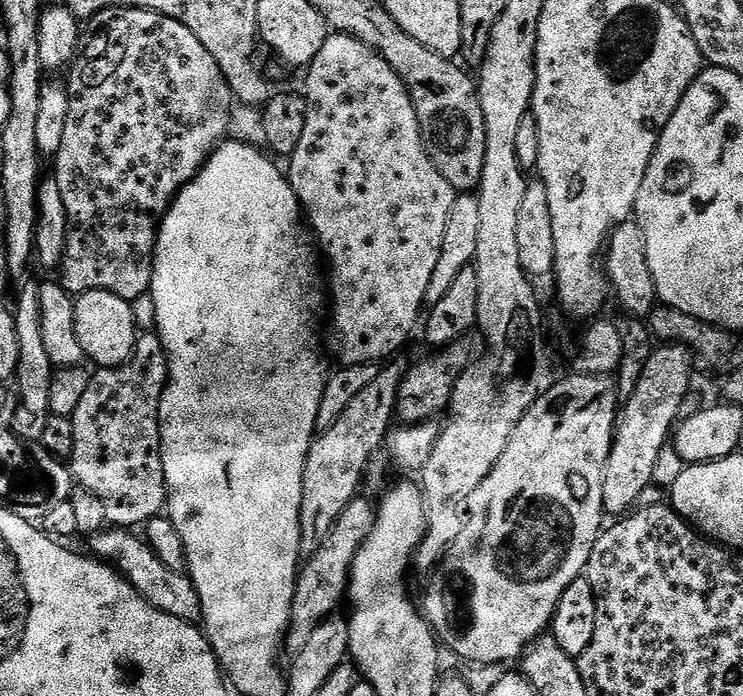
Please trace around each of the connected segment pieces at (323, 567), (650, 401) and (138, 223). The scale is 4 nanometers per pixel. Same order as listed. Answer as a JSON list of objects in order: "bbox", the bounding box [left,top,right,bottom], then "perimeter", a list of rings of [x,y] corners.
[{"bbox":[286,498,377,654],"perimeter":[[[357,498],[338,514],[330,534],[322,538],[322,546],[314,550],[300,565],[296,573],[294,586],[294,602],[290,606],[288,629],[286,631],[286,648],[289,653],[295,654],[302,646],[306,646],[306,638],[314,635],[314,630],[326,617],[333,615],[336,608],[345,599],[348,590],[348,577],[352,574],[352,563],[358,550],[366,542],[370,530],[376,521],[377,505],[363,498]]]},{"bbox":[602,343,694,518],"perimeter":[[[665,343],[657,348],[648,352],[641,380],[630,400],[618,412],[610,458],[606,462],[602,478],[604,511],[612,518],[623,517],[637,503],[635,500],[653,483],[659,451],[669,443],[681,419],[679,410],[682,400],[694,388],[692,355],[687,347]]]},{"bbox":[54,7,234,302],"perimeter":[[[118,7],[99,12],[94,20],[95,23],[112,24],[108,36],[113,40],[113,44],[101,56],[96,56],[93,60],[86,61],[85,64],[77,63],[67,73],[69,76],[68,80],[66,79],[66,87],[70,110],[66,114],[66,130],[62,133],[60,149],[54,157],[54,163],[56,163],[54,179],[58,190],[62,190],[62,203],[66,206],[66,218],[68,219],[68,233],[64,246],[64,257],[58,269],[58,275],[60,275],[58,283],[67,292],[73,294],[90,290],[106,290],[110,294],[118,294],[118,298],[131,302],[151,289],[152,256],[156,252],[156,234],[160,231],[160,222],[164,219],[164,213],[168,211],[180,191],[202,171],[208,157],[220,147],[222,141],[229,135],[228,123],[232,120],[234,97],[222,70],[218,70],[218,62],[214,62],[214,54],[210,54],[210,50],[206,50],[206,46],[202,46],[202,42],[198,42],[198,38],[194,38],[193,32],[186,26],[182,26],[182,22],[169,16],[159,16],[156,12],[148,12],[144,8]]]}]

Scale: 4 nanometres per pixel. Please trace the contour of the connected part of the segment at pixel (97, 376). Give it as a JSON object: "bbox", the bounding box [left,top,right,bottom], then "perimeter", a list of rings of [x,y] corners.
{"bbox":[70,331,168,530],"perimeter":[[[155,331],[145,332],[137,335],[132,357],[126,363],[91,373],[82,402],[78,402],[78,410],[74,410],[70,418],[74,426],[74,450],[70,457],[72,479],[102,502],[109,525],[132,530],[165,511],[168,487],[160,449],[160,399],[167,382],[168,355],[159,335]]]}

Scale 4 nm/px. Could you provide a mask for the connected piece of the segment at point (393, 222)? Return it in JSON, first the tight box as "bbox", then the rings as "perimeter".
{"bbox":[286,34,458,365],"perimeter":[[[339,34],[329,35],[322,50],[318,50],[318,54],[311,64],[307,65],[307,72],[308,77],[305,78],[304,89],[302,89],[302,95],[308,101],[306,126],[302,129],[302,139],[298,142],[294,154],[287,161],[286,175],[292,184],[294,194],[300,200],[300,207],[310,225],[311,235],[314,237],[323,259],[325,256],[329,266],[332,267],[330,308],[332,304],[332,320],[336,323],[337,334],[340,335],[340,341],[336,344],[336,356],[340,359],[339,363],[346,365],[384,362],[395,357],[399,353],[396,351],[407,342],[408,335],[415,328],[417,331],[418,321],[421,319],[422,309],[425,307],[426,286],[430,286],[430,274],[434,274],[434,266],[438,266],[438,254],[442,254],[442,237],[446,235],[446,218],[450,214],[450,206],[454,206],[458,193],[456,189],[449,186],[446,178],[442,178],[442,174],[438,174],[434,162],[429,158],[428,151],[424,148],[424,139],[418,126],[418,114],[414,110],[412,99],[402,78],[374,49],[358,42],[358,38]]]}

